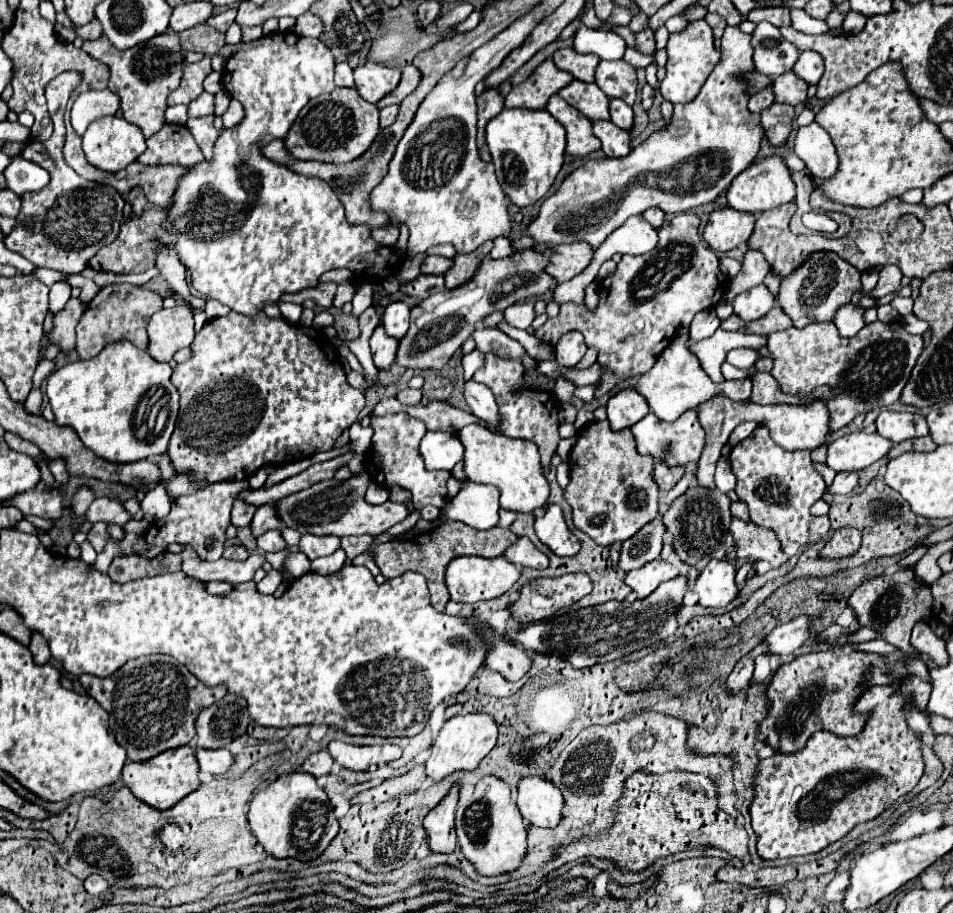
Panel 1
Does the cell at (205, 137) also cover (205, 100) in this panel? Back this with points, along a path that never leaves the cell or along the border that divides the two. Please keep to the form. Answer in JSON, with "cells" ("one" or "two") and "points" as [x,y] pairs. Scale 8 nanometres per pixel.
{"cells":"two","points":[[189,116],[200,117],[213,114]]}

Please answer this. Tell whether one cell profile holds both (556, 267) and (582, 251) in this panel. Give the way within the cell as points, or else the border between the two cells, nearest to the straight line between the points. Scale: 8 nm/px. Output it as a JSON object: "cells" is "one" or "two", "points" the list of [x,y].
{"cells":"one","points":[[569,261]]}

